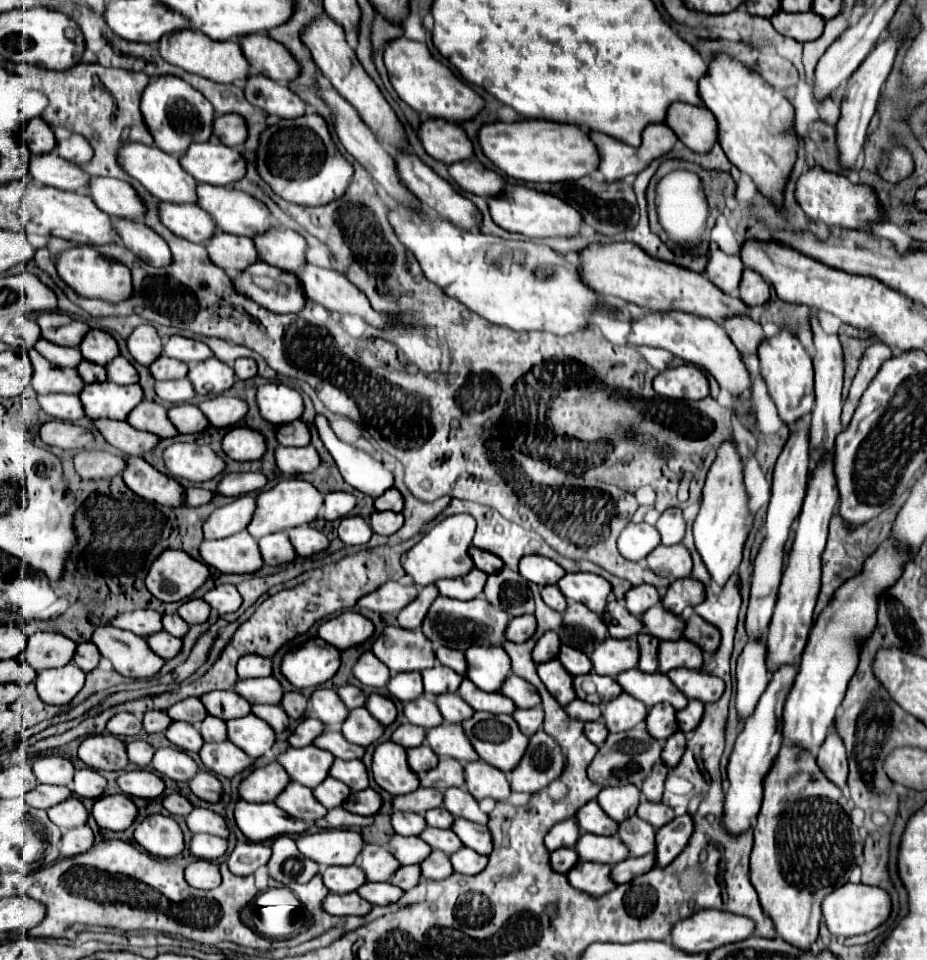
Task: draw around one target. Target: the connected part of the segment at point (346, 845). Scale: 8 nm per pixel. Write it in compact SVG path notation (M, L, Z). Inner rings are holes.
M328 829L296 839L298 851L320 865L352 865L364 847L360 833L348 829Z

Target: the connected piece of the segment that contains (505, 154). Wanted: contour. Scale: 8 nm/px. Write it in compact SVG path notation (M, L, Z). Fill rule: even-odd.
M522 119L516 123L496 121L494 125L484 125L478 139L486 157L504 175L530 183L576 181L594 173L600 163L600 155L596 153L596 145L588 141L588 133L570 123L554 123L544 119Z

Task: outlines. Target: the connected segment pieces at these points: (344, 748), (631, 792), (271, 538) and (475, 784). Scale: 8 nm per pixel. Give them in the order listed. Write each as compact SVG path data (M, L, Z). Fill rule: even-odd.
M324 731L316 741L314 741L316 747L320 749L326 749L330 751L334 757L340 757L340 759L362 759L366 749L360 747L360 745L352 745L344 739L342 733L332 733L332 731Z
M624 785L620 789L602 789L598 795L600 807L614 819L614 821L624 821L636 813L636 805L640 803L640 789L636 785Z
M284 531L262 537L258 541L258 545L260 545L260 553L262 553L266 565L282 565L282 563L290 563L298 557L296 549L292 549L292 543L288 541L288 535Z
M472 761L464 765L466 785L474 799L492 797L494 801L506 801L510 797L510 785L506 773L488 765L486 761Z

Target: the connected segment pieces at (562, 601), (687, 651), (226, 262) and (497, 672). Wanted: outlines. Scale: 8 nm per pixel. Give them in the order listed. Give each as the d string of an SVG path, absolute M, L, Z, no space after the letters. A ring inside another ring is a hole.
M546 585L542 587L542 599L546 601L548 607L552 607L554 611L564 611L566 609L566 597L560 593L560 589L556 585Z
M684 637L676 641L662 641L660 643L660 673L668 673L670 669L686 667L686 669L700 669L702 667L702 649L692 645L692 641L684 641Z
M216 233L206 245L212 263L222 267L230 277L238 277L248 265L260 261L254 241L248 237L238 237L232 233Z
M472 645L464 655L468 661L468 679L482 691L500 691L504 677L512 673L512 661L502 647Z

